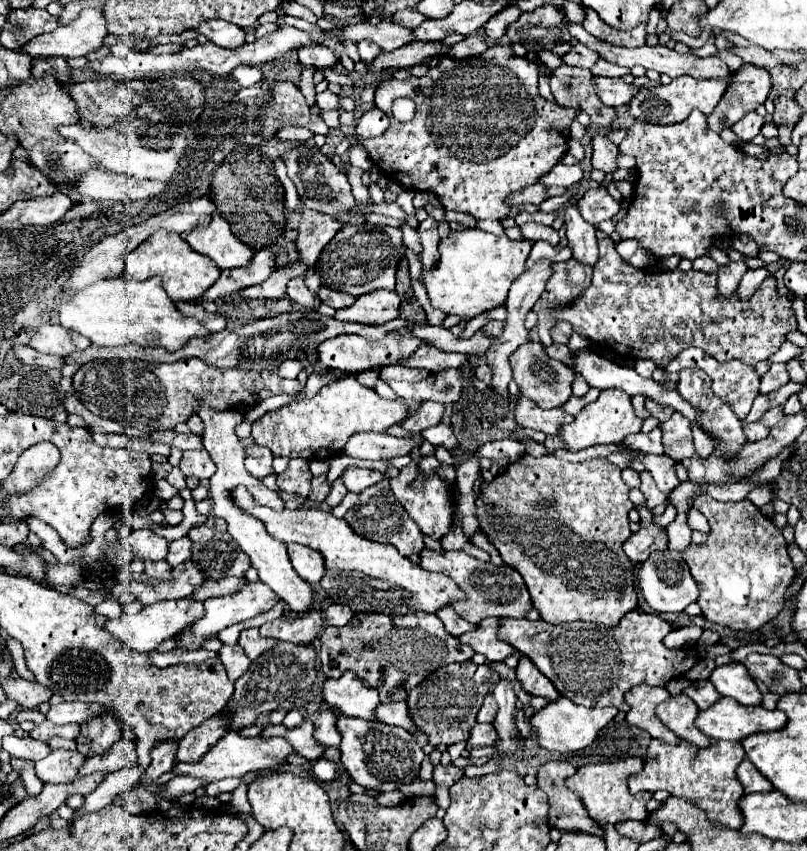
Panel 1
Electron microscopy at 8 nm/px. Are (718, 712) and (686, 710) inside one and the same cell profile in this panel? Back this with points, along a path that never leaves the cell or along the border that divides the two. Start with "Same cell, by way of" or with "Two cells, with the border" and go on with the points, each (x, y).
Two cells, with the border (700, 710), (694, 720), (694, 724), (696, 724), (699, 731), (702, 731), (702, 734), (712, 739), (712, 742)

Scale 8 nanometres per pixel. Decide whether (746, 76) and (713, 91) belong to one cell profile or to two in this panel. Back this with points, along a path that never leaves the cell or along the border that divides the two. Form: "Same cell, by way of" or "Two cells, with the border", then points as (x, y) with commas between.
Two cells, with the border (707, 116), (709, 116), (713, 112), (713, 109), (715, 109), (717, 103), (720, 103), (721, 97), (723, 97), (725, 91), (727, 90), (728, 80)

